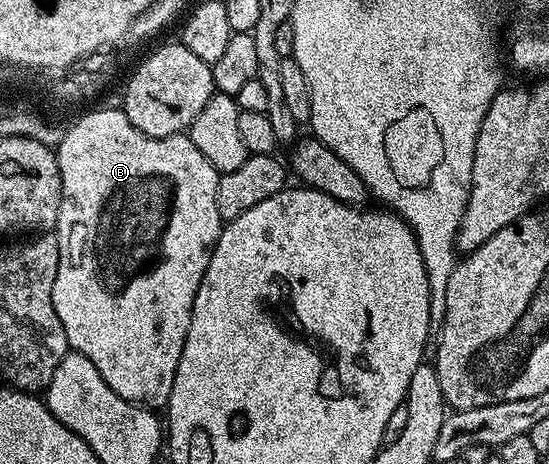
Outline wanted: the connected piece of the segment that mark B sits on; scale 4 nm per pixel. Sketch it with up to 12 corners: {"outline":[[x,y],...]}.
{"outline":[[122,109],[69,125],[53,307],[162,410],[220,173]]}

